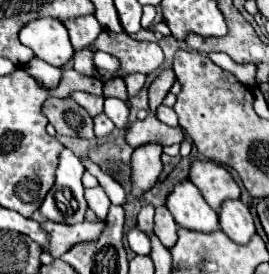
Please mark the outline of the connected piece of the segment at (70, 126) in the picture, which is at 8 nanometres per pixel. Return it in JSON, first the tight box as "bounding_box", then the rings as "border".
{"bounding_box":[42,98,94,138],"border":[[[48,98],[42,106],[42,112],[58,134],[94,138],[90,114],[72,98]]]}

